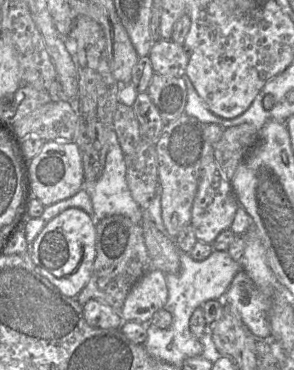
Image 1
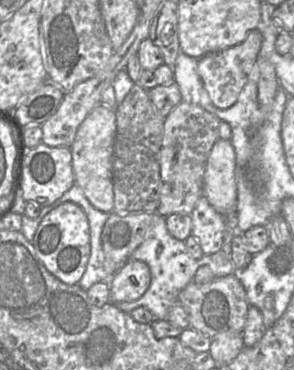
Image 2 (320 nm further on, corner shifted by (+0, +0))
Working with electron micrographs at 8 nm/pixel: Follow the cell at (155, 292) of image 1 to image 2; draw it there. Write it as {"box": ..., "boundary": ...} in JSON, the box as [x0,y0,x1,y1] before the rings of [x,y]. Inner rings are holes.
{"box":[109,259,151,302],"boundary":[[[129,259],[109,279],[110,302],[132,302],[144,295],[151,281],[150,269],[143,261]]]}

